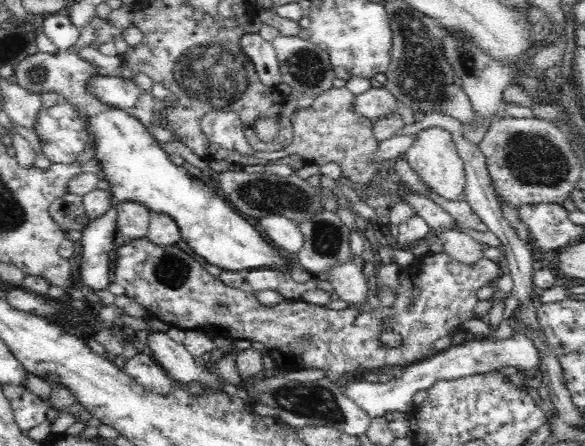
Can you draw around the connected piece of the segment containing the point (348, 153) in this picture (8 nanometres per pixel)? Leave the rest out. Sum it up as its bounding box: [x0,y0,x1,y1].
[258,87,381,187]

